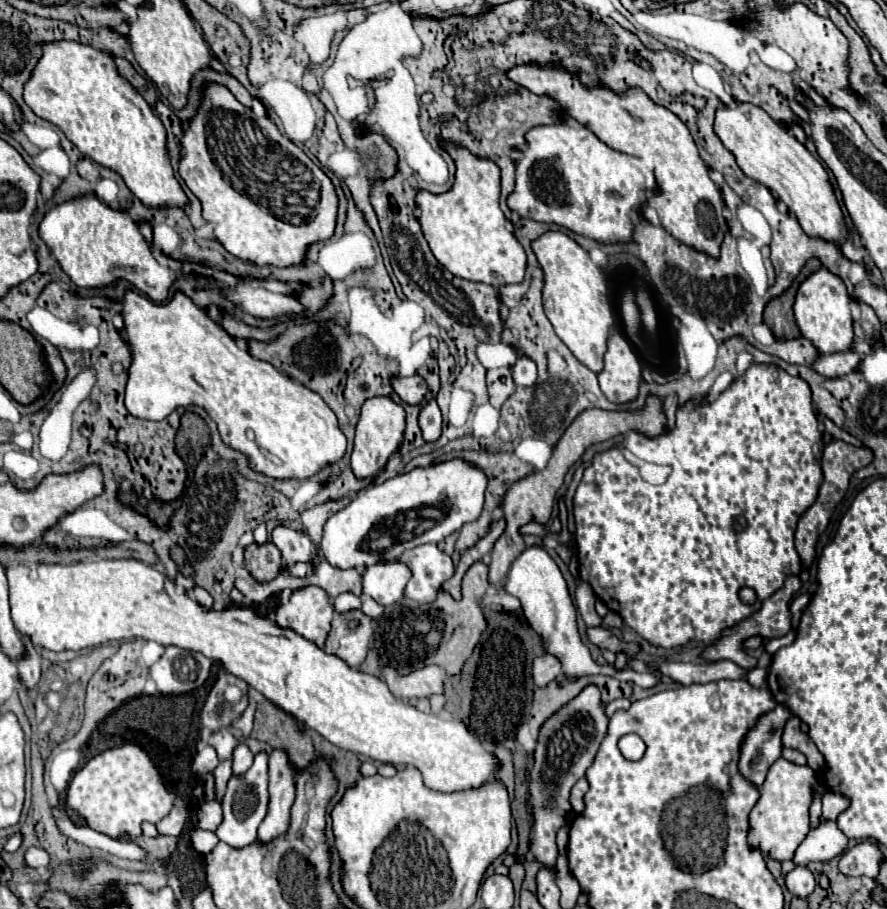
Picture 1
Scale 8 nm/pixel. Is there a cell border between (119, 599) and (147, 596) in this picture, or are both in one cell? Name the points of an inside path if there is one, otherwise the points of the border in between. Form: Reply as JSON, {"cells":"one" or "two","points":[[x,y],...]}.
{"cells":"one","points":[[136,593]]}

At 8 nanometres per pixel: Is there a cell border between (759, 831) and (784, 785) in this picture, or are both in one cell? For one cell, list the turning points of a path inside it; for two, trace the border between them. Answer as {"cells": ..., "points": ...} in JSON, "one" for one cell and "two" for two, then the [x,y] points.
{"cells":"one","points":[[784,804]]}

